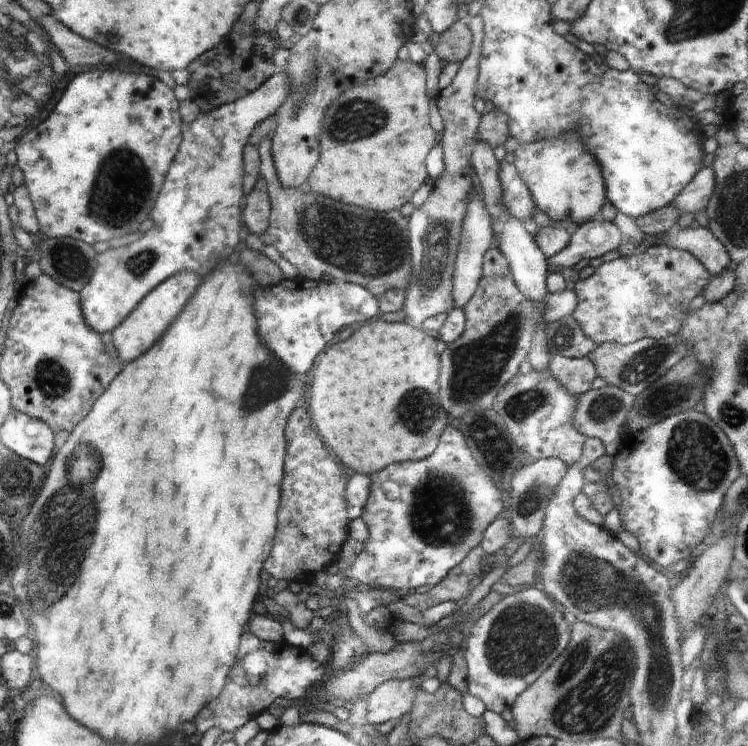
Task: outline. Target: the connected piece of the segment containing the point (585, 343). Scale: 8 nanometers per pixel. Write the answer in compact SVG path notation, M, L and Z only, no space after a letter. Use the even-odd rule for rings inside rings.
M571 316L552 321L546 327L547 349L550 354L559 354L566 358L584 358L597 344L580 330Z

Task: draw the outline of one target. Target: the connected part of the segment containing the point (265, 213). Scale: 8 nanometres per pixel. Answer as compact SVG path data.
M259 176L250 194L244 196L242 218L250 234L262 236L270 226L271 200L266 181Z

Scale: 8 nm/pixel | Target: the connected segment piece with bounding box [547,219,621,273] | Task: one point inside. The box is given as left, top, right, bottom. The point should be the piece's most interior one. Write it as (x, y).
(591, 240)

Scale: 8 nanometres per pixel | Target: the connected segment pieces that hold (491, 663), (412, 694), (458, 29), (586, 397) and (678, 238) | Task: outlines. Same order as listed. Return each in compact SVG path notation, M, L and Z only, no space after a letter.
M539 585L525 586L517 593L503 595L500 602L470 628L464 650L468 693L480 698L488 710L500 715L550 668L570 639L571 624L564 619L564 610L560 612L558 605Z
M392 679L380 684L368 700L368 724L374 725L388 720L400 720L414 706L420 682L410 679Z
M459 20L456 24L452 24L444 34L434 38L433 44L433 50L440 60L461 63L470 52L472 32L465 20Z
M615 384L602 386L598 389L590 389L588 392L577 397L576 410L572 416L572 426L582 436L599 438L605 446L605 452L611 457L616 456L621 446L621 430L629 418L630 410L634 404L635 396L628 394L625 390L618 388Z
M701 225L684 229L676 227L670 234L664 233L664 236L660 237L660 244L693 254L710 275L722 274L722 270L732 265L726 248L708 227Z

